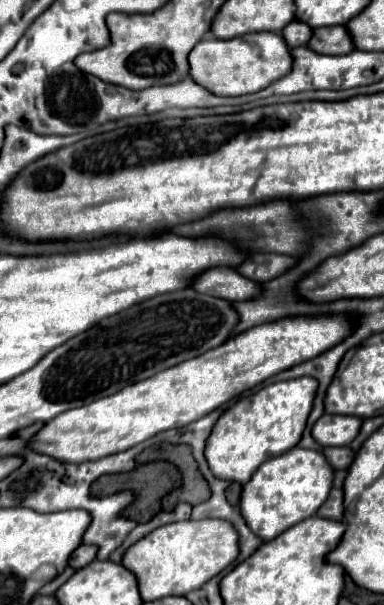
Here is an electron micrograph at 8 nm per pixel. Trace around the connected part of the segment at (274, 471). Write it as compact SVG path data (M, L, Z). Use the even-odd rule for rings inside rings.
M293 447L289 453L265 461L265 465L253 473L253 477L243 485L239 511L245 515L245 523L249 529L253 529L253 533L257 533L257 537L271 541L295 523L315 515L315 511L327 499L331 483L333 469L321 451Z

